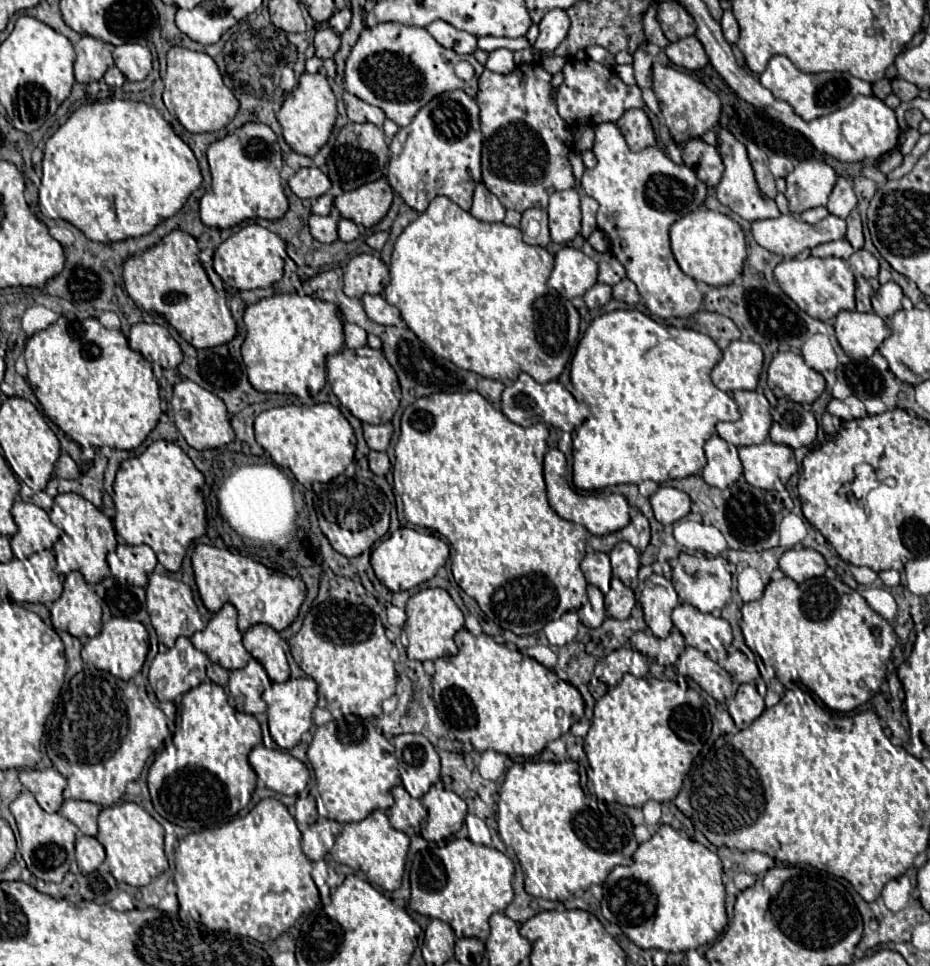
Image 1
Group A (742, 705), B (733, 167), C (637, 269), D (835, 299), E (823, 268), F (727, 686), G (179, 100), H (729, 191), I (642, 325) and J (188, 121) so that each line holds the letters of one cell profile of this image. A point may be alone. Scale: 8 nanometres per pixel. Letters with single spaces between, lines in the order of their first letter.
A
B H
C
D E
F
G J
I

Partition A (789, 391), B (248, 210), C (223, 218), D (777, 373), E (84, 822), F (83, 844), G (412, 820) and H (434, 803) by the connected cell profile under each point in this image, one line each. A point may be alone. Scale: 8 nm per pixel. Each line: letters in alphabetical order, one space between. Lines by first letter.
A D
B C
E
F
G
H

